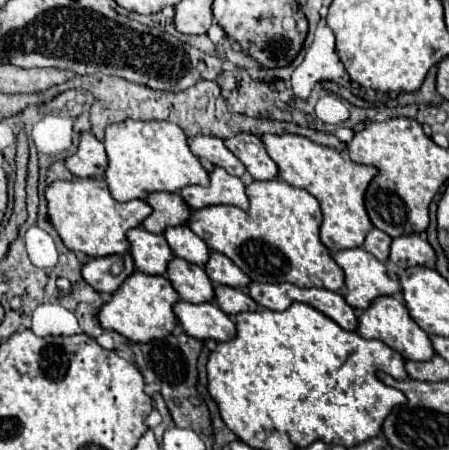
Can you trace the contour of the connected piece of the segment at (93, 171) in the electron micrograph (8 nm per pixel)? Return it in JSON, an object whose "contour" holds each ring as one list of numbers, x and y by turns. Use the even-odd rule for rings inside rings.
{"contour":[[81,133,79,137,79,147,73,155,65,159,65,167,75,175,75,177,103,177,103,167,107,167,107,153,103,151,103,143,95,139,91,133]]}

